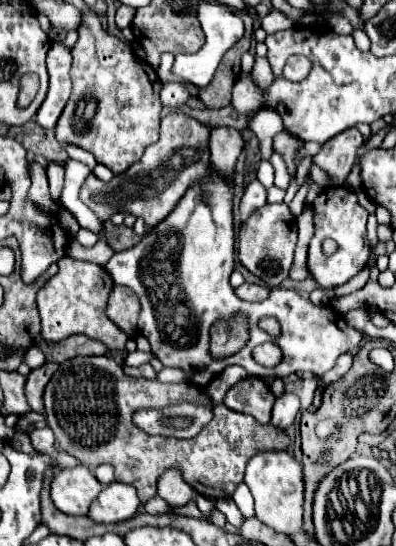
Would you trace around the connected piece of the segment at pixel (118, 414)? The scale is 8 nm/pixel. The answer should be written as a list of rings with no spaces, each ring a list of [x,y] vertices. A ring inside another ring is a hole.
[[[109,355],[105,357],[73,357],[65,363],[59,365],[59,369],[53,373],[51,381],[45,385],[43,393],[43,413],[47,417],[47,425],[55,433],[55,445],[79,459],[81,465],[87,467],[97,467],[101,463],[109,463],[115,467],[115,479],[125,481],[129,485],[135,485],[137,495],[141,503],[147,503],[157,493],[157,479],[161,473],[169,467],[181,469],[185,475],[185,481],[197,489],[197,493],[219,499],[219,497],[229,497],[233,495],[235,487],[243,481],[243,471],[253,457],[253,453],[259,453],[261,449],[287,449],[291,445],[291,437],[279,429],[269,425],[257,423],[251,415],[243,415],[237,411],[227,409],[223,403],[213,403],[213,399],[207,395],[205,389],[197,389],[195,385],[187,383],[159,383],[157,379],[149,381],[145,377],[129,377],[123,373],[123,367],[117,365]],[[179,401],[193,401],[195,405],[209,405],[213,411],[213,419],[201,429],[197,437],[191,439],[175,439],[175,437],[151,437],[143,429],[139,429],[133,423],[133,415],[137,409],[165,409],[173,403]]]

